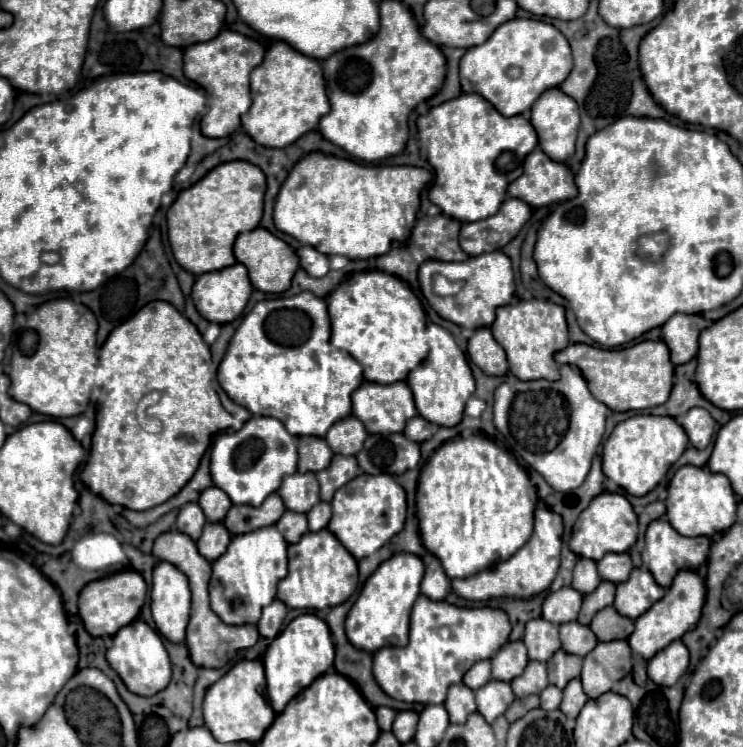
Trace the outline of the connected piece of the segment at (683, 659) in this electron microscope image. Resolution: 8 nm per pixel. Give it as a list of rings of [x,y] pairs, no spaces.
[[[673,641],[669,647],[661,649],[647,665],[647,675],[653,683],[661,687],[671,687],[687,671],[689,651],[683,641]]]

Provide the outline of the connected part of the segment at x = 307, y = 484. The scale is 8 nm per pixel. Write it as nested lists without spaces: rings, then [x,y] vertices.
[[[315,473],[285,475],[277,493],[281,495],[285,507],[297,513],[309,513],[311,507],[315,507],[321,501]]]

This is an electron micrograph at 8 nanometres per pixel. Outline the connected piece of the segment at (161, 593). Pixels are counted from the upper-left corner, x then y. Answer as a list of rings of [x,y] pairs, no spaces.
[[[161,561],[153,571],[151,589],[151,613],[157,631],[171,643],[183,643],[189,609],[191,593],[185,575],[171,563]]]

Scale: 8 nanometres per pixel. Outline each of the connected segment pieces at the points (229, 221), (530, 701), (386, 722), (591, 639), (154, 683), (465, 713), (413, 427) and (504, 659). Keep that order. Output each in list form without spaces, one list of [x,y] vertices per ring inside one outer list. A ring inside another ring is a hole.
[[[229,161],[209,171],[193,187],[181,191],[167,211],[169,243],[177,263],[193,275],[235,265],[237,259],[233,255],[233,243],[239,233],[253,231],[259,225],[265,189],[265,173],[257,165],[247,161]]]
[[[529,695],[529,697],[523,697],[523,699],[515,699],[513,701],[513,707],[509,707],[509,711],[505,713],[505,719],[509,723],[515,723],[517,719],[521,719],[525,713],[529,713],[535,707],[539,707],[539,697],[537,695]]]
[[[377,707],[375,713],[377,713],[377,723],[379,723],[381,731],[391,731],[391,725],[393,725],[393,719],[395,719],[395,711],[391,707]]]
[[[577,621],[559,625],[559,637],[563,643],[563,651],[579,657],[585,657],[597,645],[597,637],[593,635],[593,631],[585,625],[579,625]]]
[[[135,619],[117,631],[113,645],[107,649],[107,663],[117,671],[125,687],[141,697],[151,697],[163,691],[171,681],[171,661],[163,647],[163,641],[159,633],[155,633],[143,619]]]
[[[463,683],[451,685],[447,691],[447,699],[445,699],[445,709],[449,713],[449,721],[451,723],[465,723],[465,719],[475,713],[475,697],[473,691],[469,687],[465,687]]]
[[[417,415],[417,417],[413,417],[413,419],[407,423],[403,435],[405,435],[409,441],[423,443],[423,441],[427,441],[427,439],[433,437],[433,425]]]
[[[523,641],[507,643],[491,659],[493,679],[511,681],[523,673],[527,663],[529,663],[529,659],[527,659],[527,649],[525,649]]]

